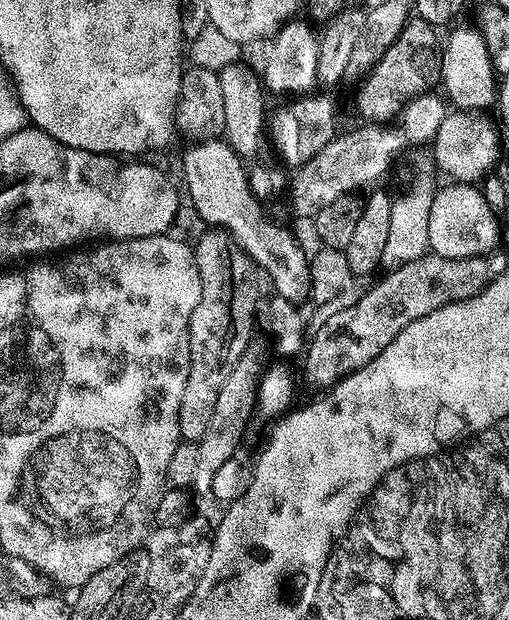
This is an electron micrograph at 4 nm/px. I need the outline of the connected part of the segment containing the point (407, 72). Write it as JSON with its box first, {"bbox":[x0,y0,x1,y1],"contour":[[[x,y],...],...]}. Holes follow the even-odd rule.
{"bbox":[356,20,438,122],"contour":[[[409,20],[407,30],[400,32],[398,38],[384,51],[384,55],[371,65],[368,77],[356,96],[363,119],[368,122],[388,122],[401,111],[412,97],[419,95],[429,87],[428,84],[438,72],[437,29],[424,20]],[[412,32],[412,36],[411,33]],[[392,116],[392,117],[391,117]]]}

